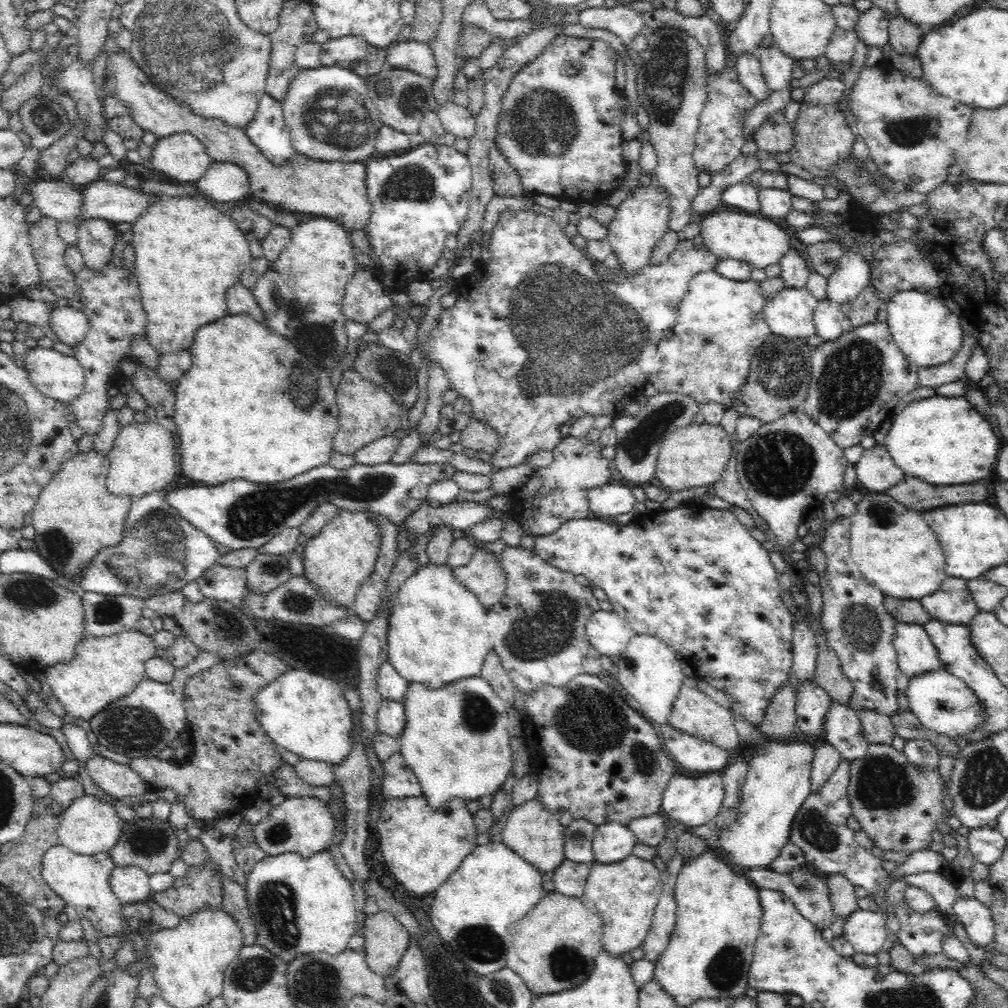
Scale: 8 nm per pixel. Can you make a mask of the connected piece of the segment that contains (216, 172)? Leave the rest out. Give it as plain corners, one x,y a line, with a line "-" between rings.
213,161
196,185
218,202
237,202
249,198
251,194
246,171
230,162

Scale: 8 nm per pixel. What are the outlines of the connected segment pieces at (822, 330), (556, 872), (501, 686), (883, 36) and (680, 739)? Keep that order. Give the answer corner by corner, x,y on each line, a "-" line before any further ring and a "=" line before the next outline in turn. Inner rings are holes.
828,299
820,301
814,309
813,323
815,333
820,336
822,342
830,342
842,336
842,320
845,315
840,311
840,305
830,302
=
564,859
553,870
552,882
555,890
566,896
580,899
585,889
589,870
590,864
=
493,648
488,651
484,659
481,676
492,685
492,688
504,699
507,706
514,707
514,685
498,653
=
872,7
870,10
860,13
852,32
868,49
871,47
882,48
888,43
888,24
890,24
892,15
=
669,723
660,726
662,745
682,768
694,772
722,770
729,762
729,750
718,748
701,737
694,737
671,727

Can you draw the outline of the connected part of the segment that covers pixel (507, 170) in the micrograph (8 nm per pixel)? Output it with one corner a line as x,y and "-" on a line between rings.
495,146
490,150
489,169
496,195
514,198
528,195
520,184
518,173
510,168

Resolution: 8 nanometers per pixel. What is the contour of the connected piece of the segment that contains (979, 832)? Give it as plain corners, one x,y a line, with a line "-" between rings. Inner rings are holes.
990,827
971,829
967,837
969,848
976,861
982,862
986,866
995,863
1000,858
1006,842
996,828

